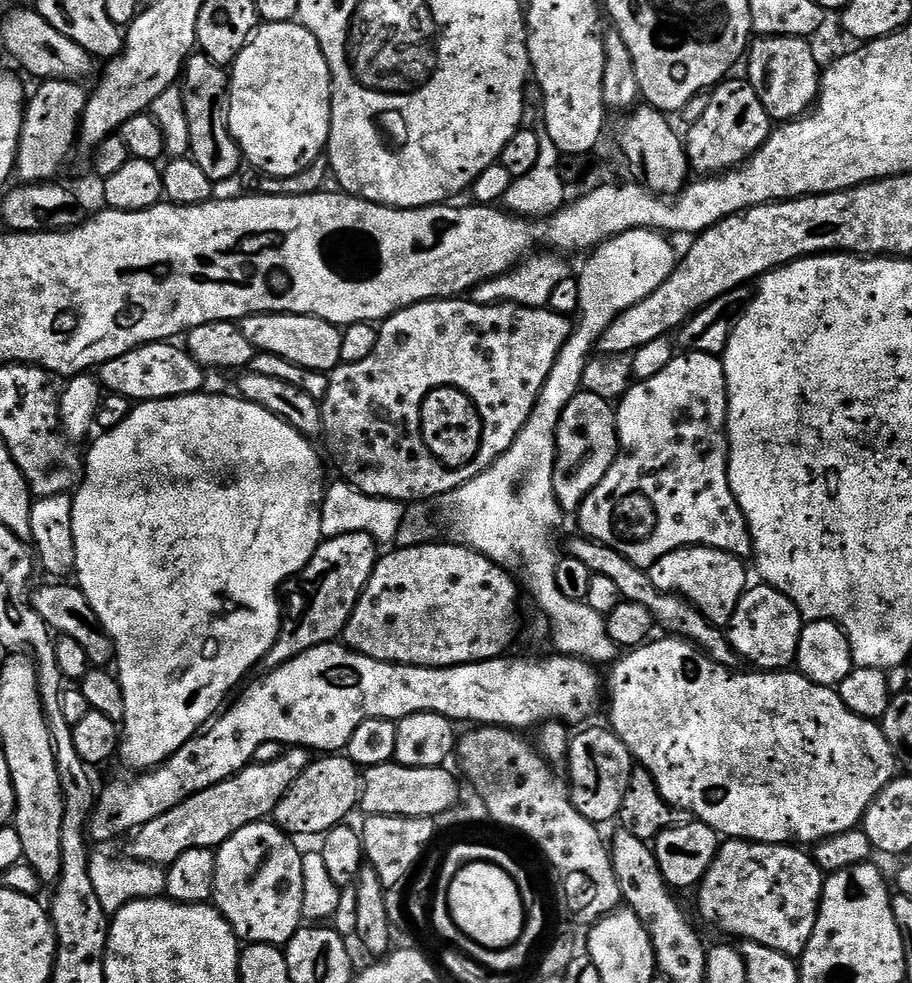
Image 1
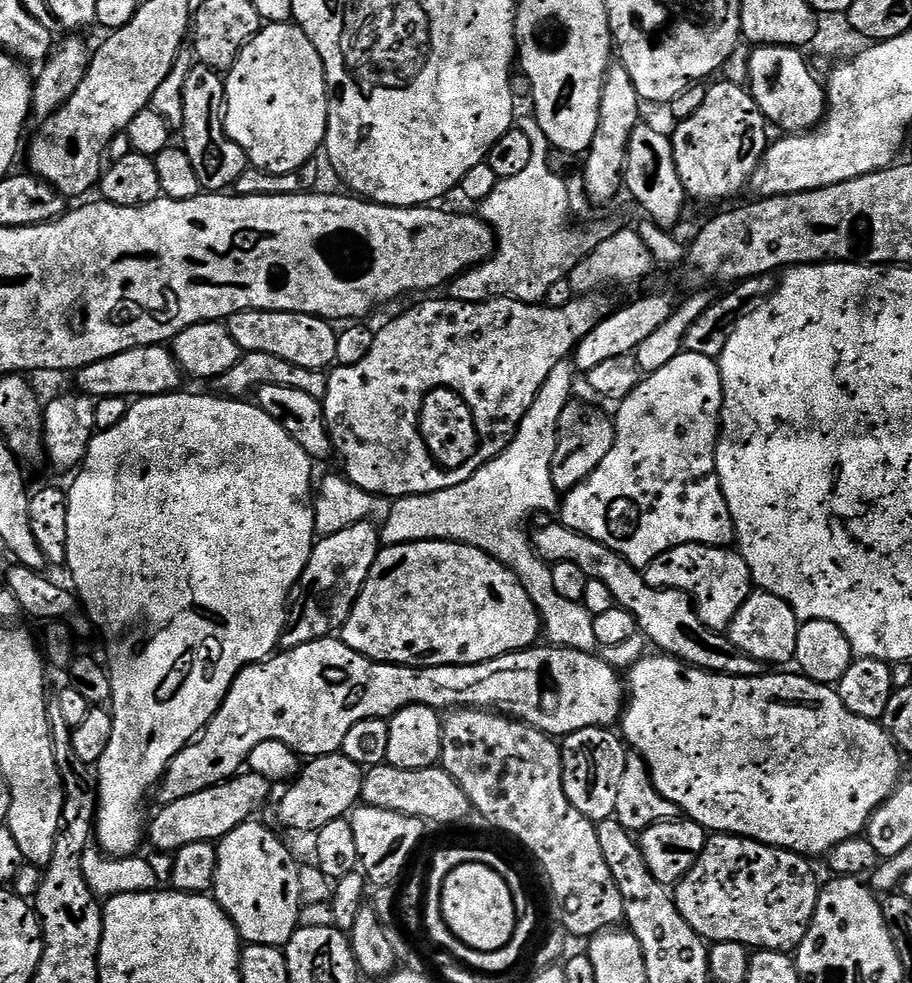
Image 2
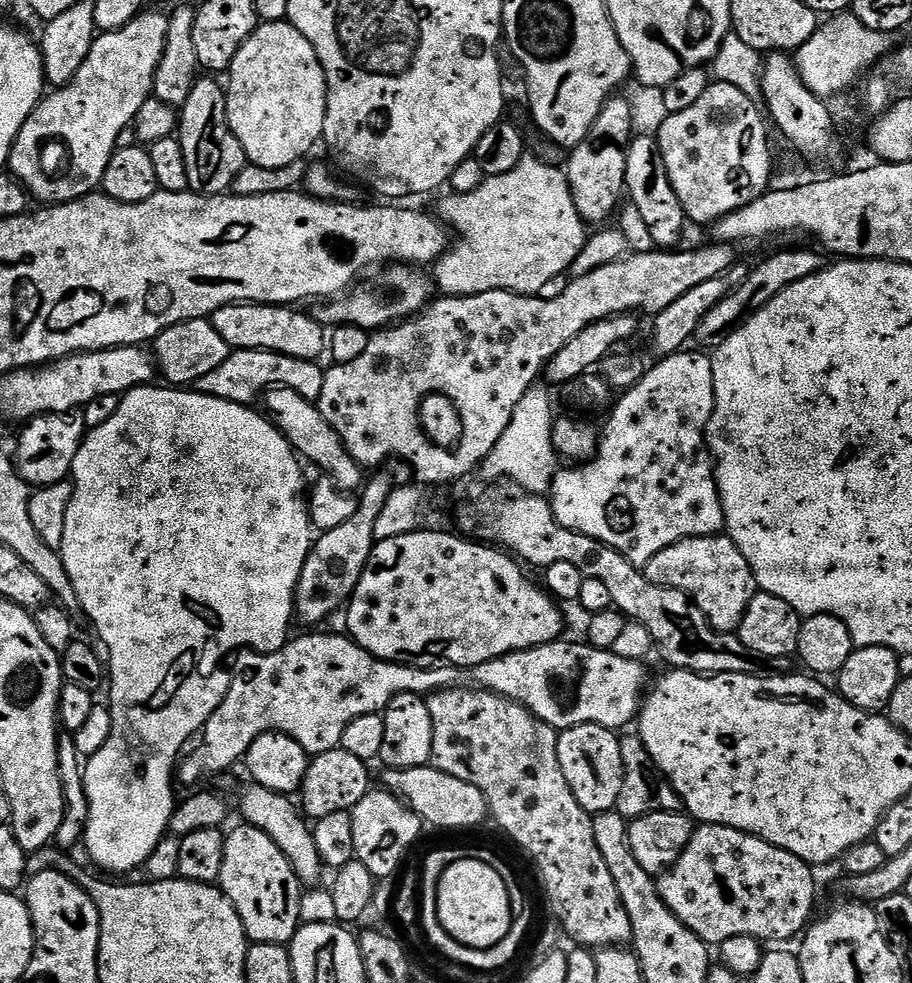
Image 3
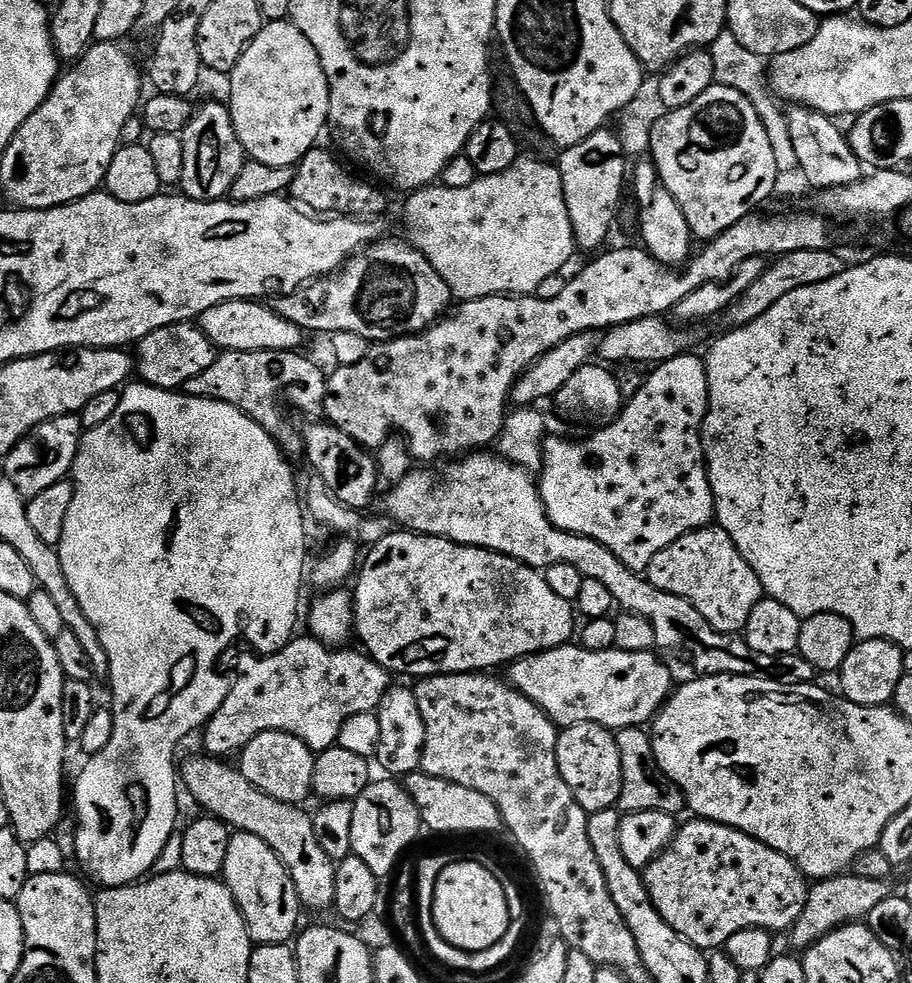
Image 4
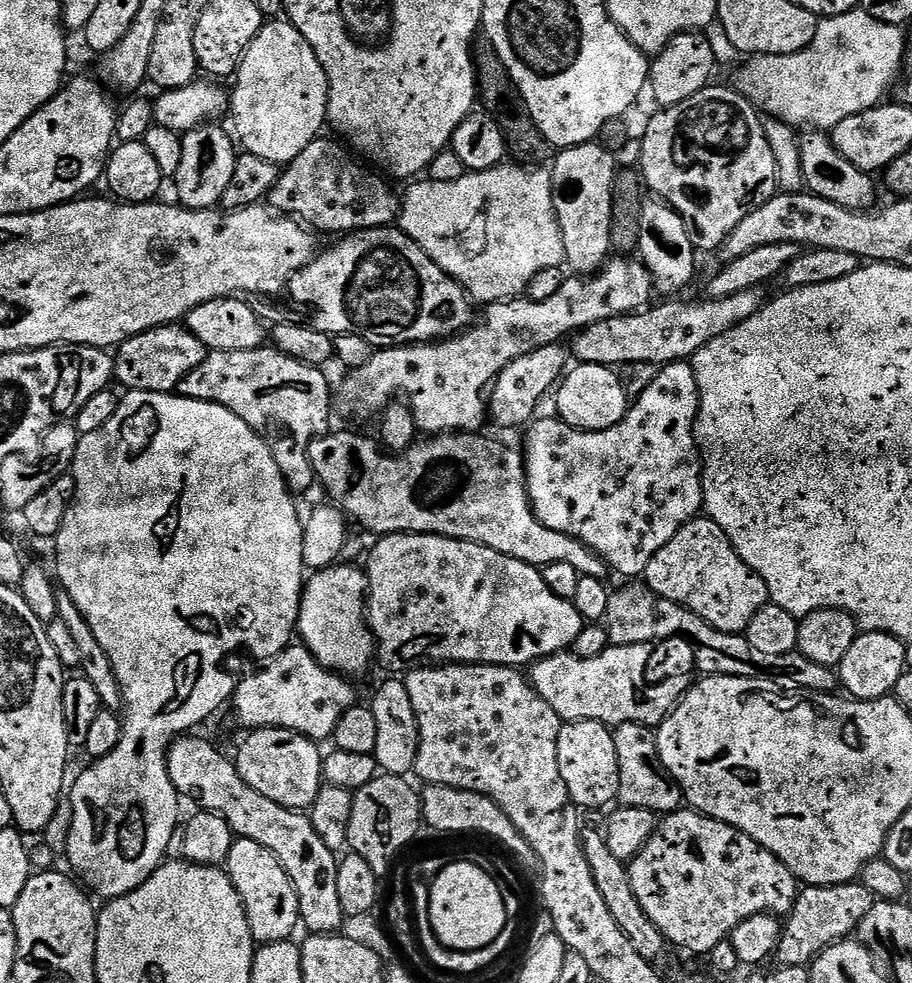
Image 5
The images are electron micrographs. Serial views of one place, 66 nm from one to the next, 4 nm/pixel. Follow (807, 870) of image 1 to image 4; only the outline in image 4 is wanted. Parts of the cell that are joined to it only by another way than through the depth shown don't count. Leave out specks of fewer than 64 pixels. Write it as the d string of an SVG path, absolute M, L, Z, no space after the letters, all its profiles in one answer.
M692 818L689 824L681 823L670 846L653 864L643 869L642 875L658 914L662 914L662 918L666 918L666 922L682 934L682 938L701 950L723 949L730 934L738 934L738 930L771 929L772 920L796 920L798 914L802 914L802 906L806 906L810 887L796 863L778 854L778 850L758 842L745 832L739 832L737 828L699 818Z

